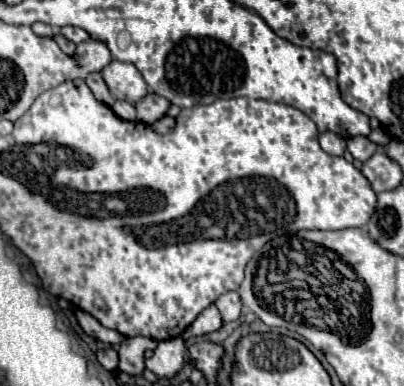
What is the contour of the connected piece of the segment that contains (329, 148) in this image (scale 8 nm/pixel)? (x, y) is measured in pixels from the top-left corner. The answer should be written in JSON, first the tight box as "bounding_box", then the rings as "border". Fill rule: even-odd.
{"bounding_box":[319,132,345,156],"border":[[[333,132],[321,134],[319,144],[327,154],[333,154],[333,156],[343,156],[343,152],[345,152],[345,140]]]}

